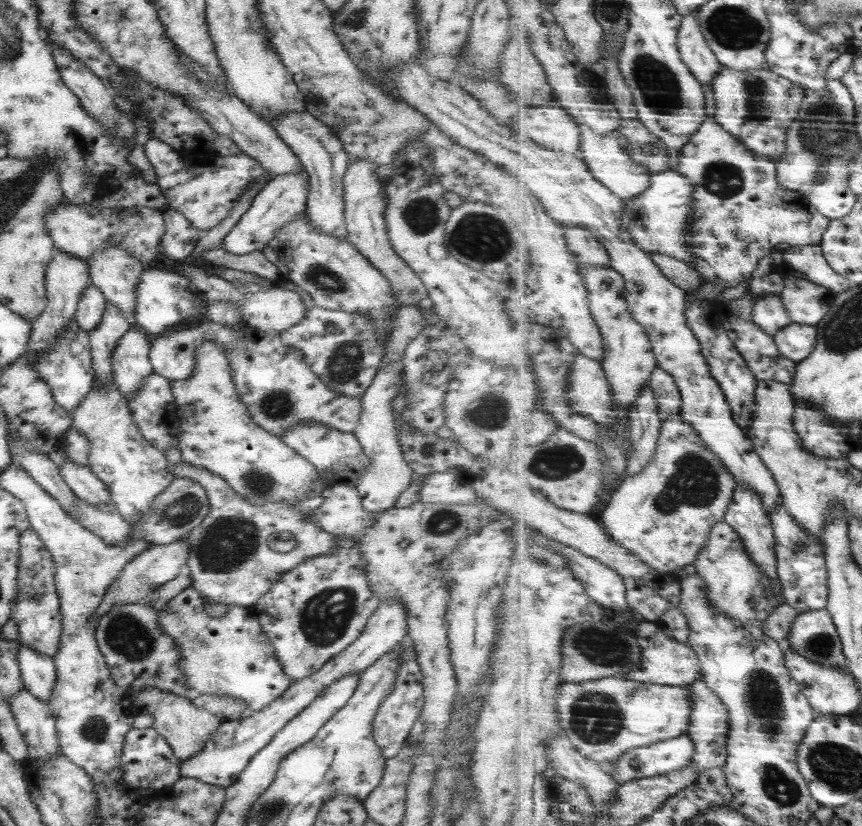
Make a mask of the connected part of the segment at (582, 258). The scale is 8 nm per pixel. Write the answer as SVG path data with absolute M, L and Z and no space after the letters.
M574 225L574 227L566 227L566 238L569 250L577 256L577 261L580 261L582 265L594 265L596 267L612 265L609 250L598 237L598 233Z

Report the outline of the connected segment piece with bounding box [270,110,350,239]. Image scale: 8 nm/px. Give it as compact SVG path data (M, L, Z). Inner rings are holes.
M306 110L287 112L284 116L277 116L270 124L299 158L301 166L308 173L309 191L305 212L310 225L320 233L336 237L336 239L344 239L346 224L344 222L343 178L345 169L349 165L350 154L344 150L341 139L321 120Z

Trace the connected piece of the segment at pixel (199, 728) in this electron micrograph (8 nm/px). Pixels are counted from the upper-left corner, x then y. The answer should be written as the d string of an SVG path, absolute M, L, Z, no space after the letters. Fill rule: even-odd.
M142 687L142 689L135 690L126 698L130 702L129 708L136 716L148 714L153 717L154 724L152 728L160 736L163 736L179 761L186 761L202 751L206 741L210 740L211 734L220 728L224 722L228 722L224 721L220 715L214 715L206 709L194 707L190 697L182 698L174 695L174 693L166 693L156 687Z

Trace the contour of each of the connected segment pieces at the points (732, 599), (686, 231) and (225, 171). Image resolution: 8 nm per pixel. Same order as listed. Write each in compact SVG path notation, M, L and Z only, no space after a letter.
M725 520L714 528L704 551L698 555L696 566L699 574L708 581L709 596L712 597L712 603L717 605L717 610L736 620L762 627L774 614L774 610L778 610L778 606L788 603L783 592L777 594L767 586L769 576L765 576L765 572L761 571L761 565L753 560L744 537Z
M677 170L656 173L652 182L652 186L638 200L625 202L622 225L644 251L675 256L688 266L695 267L698 259L692 240L698 237L697 224L701 219L698 217L697 184Z
M150 139L142 142L148 162L152 164L156 182L166 197L168 207L180 212L192 227L206 233L230 215L234 202L261 176L265 176L264 167L254 158L240 152L236 155L214 156L209 163L190 162L180 153L161 140Z

